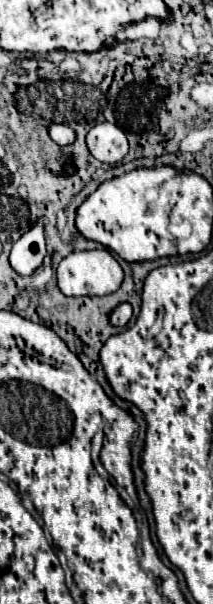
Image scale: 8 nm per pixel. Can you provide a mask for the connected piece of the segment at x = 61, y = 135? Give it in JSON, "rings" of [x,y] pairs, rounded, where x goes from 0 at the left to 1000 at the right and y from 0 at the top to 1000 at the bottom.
{"rings":[[[239,205],[230,209],[230,225],[277,238],[277,242],[315,242],[352,235],[352,219],[305,209],[305,205]]]}

